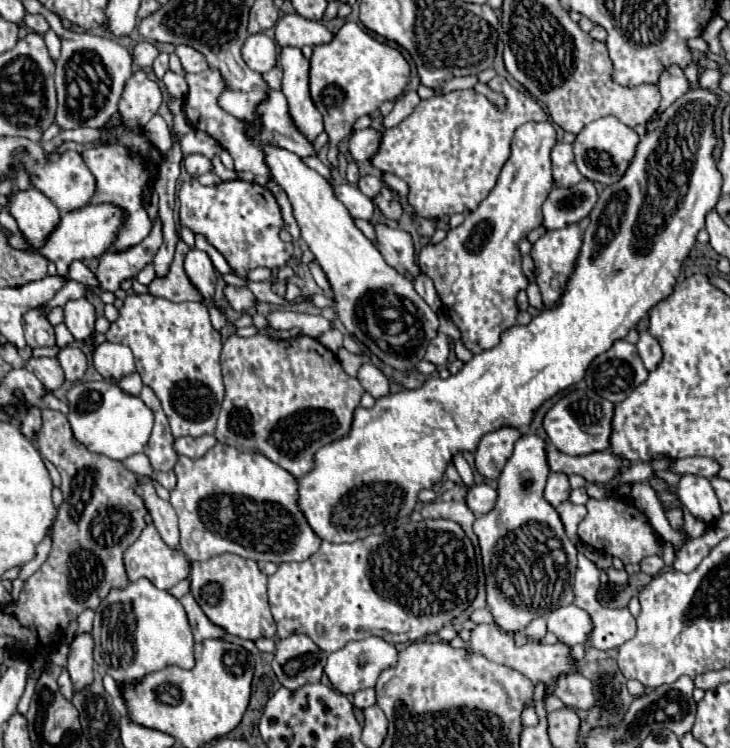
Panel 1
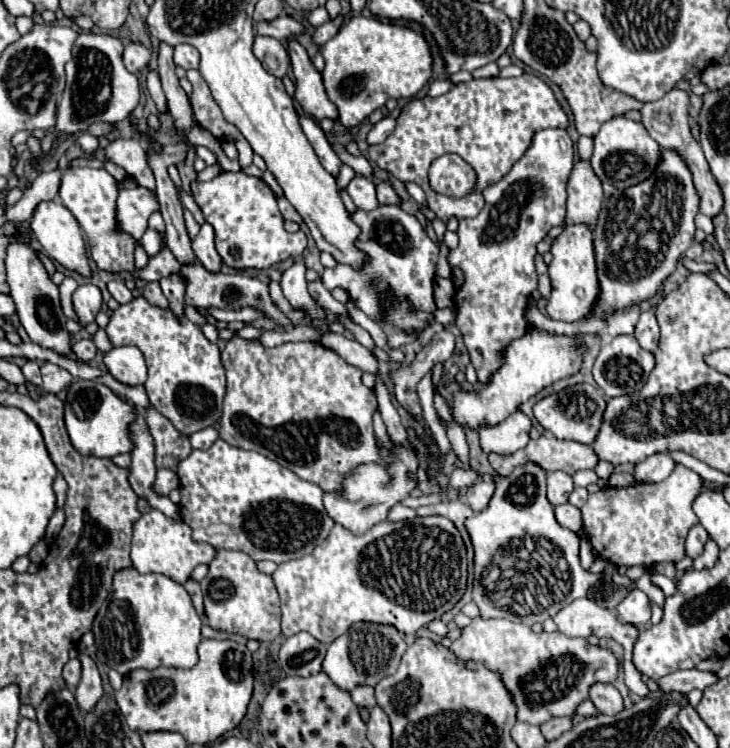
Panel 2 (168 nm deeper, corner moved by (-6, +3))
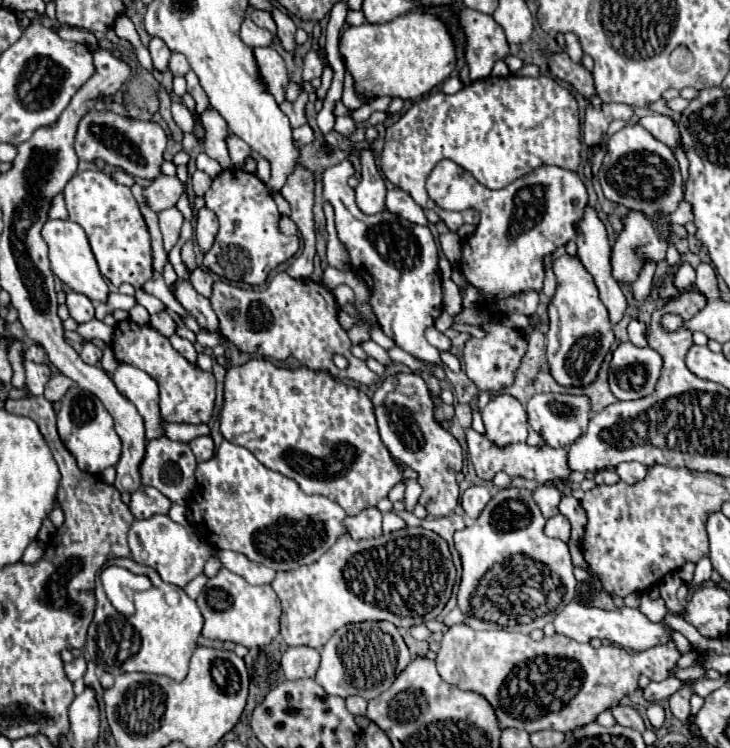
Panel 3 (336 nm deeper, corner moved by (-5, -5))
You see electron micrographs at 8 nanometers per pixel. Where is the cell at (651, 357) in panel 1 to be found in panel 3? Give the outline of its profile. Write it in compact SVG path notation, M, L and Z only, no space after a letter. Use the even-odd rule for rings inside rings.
M632 319L632 323L628 325L628 335L630 335L630 343L634 343L636 347L648 347L646 325L640 319Z

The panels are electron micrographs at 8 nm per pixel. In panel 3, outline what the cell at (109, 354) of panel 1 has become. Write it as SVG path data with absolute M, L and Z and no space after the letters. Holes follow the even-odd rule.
M120 363L112 373L112 381L116 383L118 391L136 405L138 413L144 417L146 425L146 439L154 439L162 435L162 419L158 413L158 385L148 373L142 369Z

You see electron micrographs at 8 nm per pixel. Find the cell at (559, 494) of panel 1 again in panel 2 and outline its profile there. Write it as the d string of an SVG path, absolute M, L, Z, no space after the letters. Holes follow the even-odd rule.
M561 471L547 473L547 499L551 505L567 503L567 497L571 491L573 491L571 475L561 473Z

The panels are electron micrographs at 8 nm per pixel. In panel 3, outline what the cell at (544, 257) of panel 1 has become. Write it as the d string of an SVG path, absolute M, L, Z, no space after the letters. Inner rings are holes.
M564 253L554 261L552 269L558 281L558 289L548 305L550 331L546 335L546 349L550 371L560 385L588 385L596 379L598 367L614 343L608 309L604 309L596 283L592 277L588 277L588 271L584 265L580 265L580 259L576 255Z

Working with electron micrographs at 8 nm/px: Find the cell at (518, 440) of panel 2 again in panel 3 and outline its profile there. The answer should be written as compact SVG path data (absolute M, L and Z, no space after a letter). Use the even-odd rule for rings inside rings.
M496 395L482 411L486 439L498 447L522 443L528 437L524 407L510 395Z

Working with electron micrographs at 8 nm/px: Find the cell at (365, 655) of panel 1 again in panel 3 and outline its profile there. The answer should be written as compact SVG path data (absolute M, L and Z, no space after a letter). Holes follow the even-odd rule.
M388 621L378 623L356 623L346 625L334 633L334 637L322 647L322 661L316 673L316 681L328 695L350 697L360 695L364 699L380 697L394 679L404 671L410 661L408 647L398 629Z

